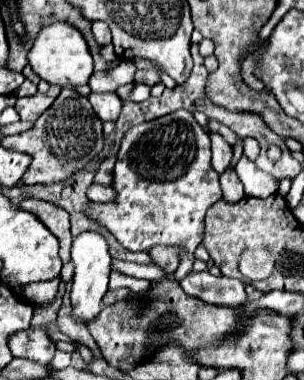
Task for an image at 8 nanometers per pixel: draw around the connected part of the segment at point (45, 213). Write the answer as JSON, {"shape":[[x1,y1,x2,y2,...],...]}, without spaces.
{"shape":[[25,199,19,207,25,211,31,211,45,223,45,227,59,239,61,259,69,261,69,251,71,251,71,241,73,241,69,233,69,215,61,207,41,201,41,199]]}

